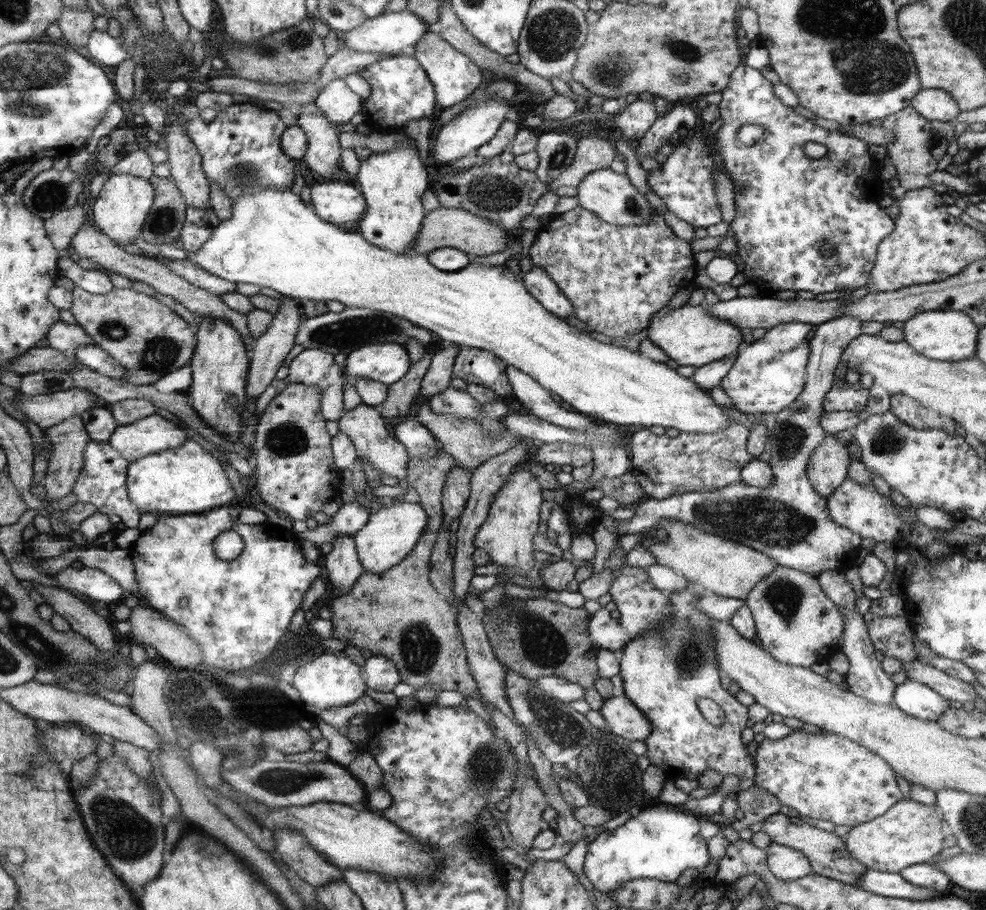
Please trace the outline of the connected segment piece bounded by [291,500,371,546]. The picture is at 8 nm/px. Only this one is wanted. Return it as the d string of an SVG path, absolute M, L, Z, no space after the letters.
M352 501L343 503L338 512L326 524L318 524L314 530L308 529L302 533L292 532L291 537L298 541L310 541L320 546L323 542L333 542L335 536L354 536L365 528L371 514L363 504Z

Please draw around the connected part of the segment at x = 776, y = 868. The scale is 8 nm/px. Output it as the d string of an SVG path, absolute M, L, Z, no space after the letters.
M772 841L765 848L767 865L775 877L796 880L812 874L812 862L802 851Z

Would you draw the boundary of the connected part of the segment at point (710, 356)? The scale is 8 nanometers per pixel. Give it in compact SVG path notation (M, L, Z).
M705 302L696 306L686 303L674 309L669 306L662 307L650 319L646 329L647 338L682 366L701 367L722 357L731 356L744 343L740 328L713 315Z

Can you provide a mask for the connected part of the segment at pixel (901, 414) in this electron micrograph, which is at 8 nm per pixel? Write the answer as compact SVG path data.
M906 394L891 395L890 409L900 421L918 430L928 430L929 428L942 429L948 434L956 433L956 424L952 418L938 415L929 408L924 408L919 402L910 398Z

